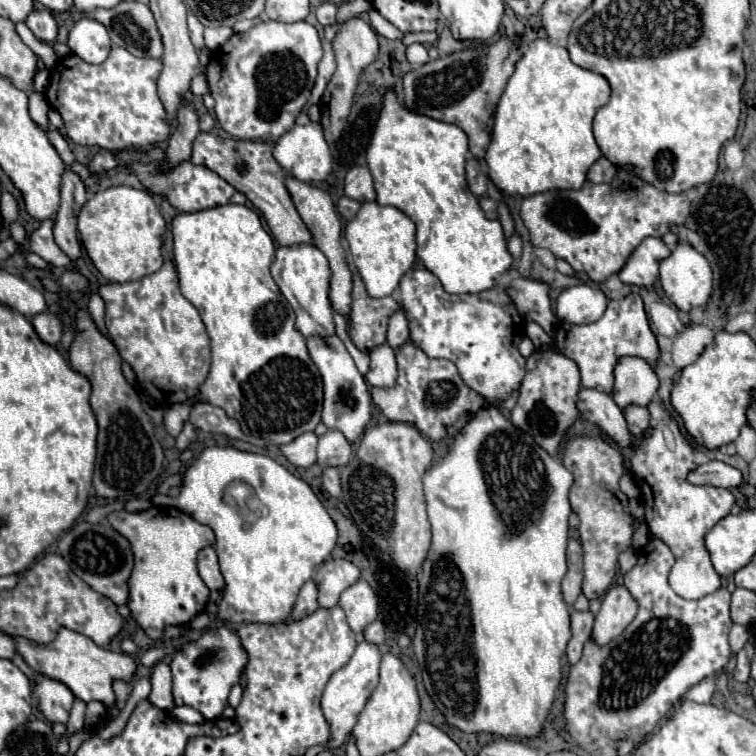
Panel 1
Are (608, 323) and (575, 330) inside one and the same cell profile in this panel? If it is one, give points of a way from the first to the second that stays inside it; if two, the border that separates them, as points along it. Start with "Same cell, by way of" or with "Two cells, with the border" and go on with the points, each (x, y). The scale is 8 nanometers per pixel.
Same cell, by way of (607, 325)

